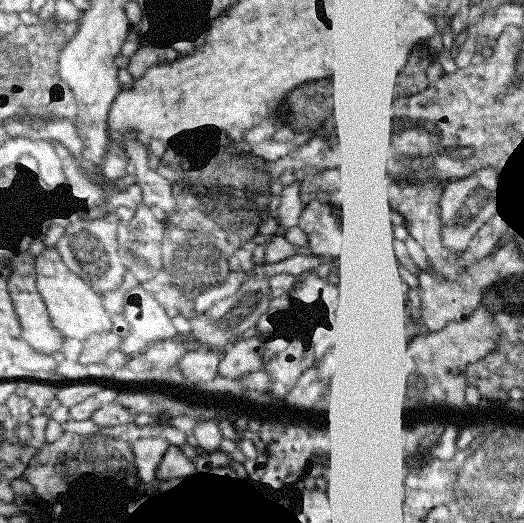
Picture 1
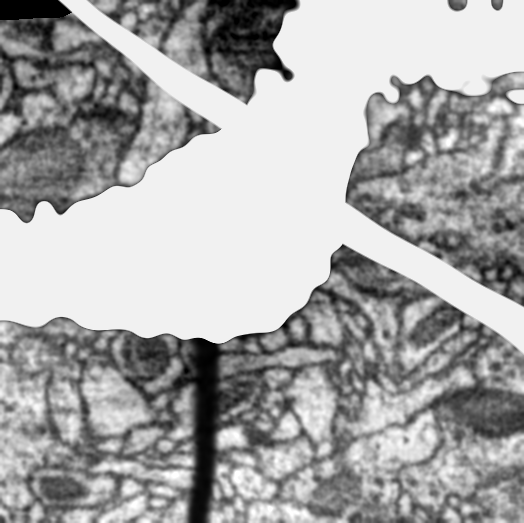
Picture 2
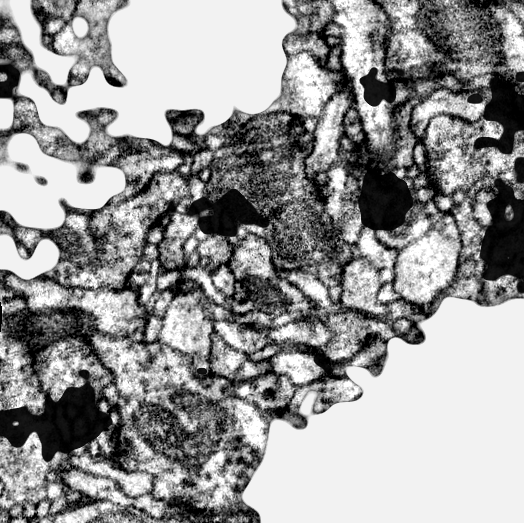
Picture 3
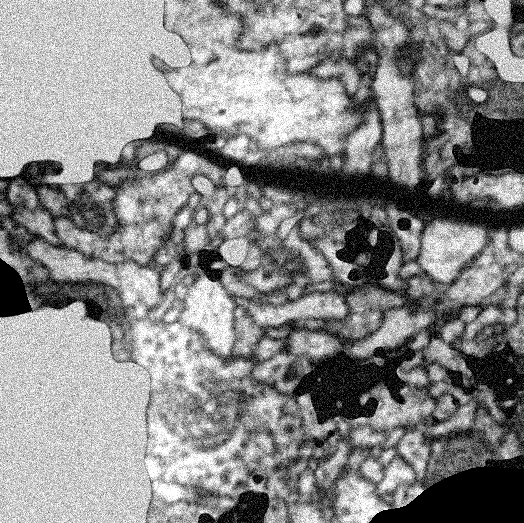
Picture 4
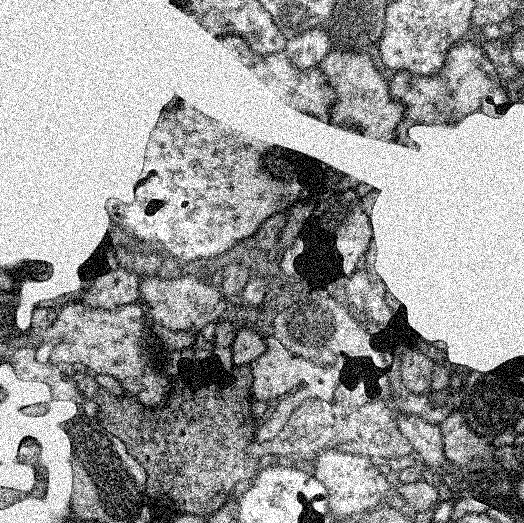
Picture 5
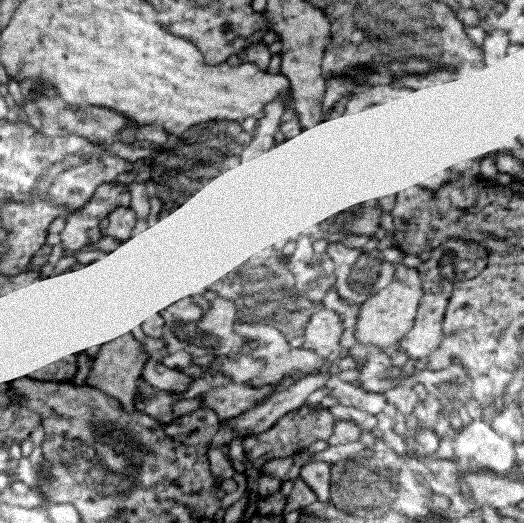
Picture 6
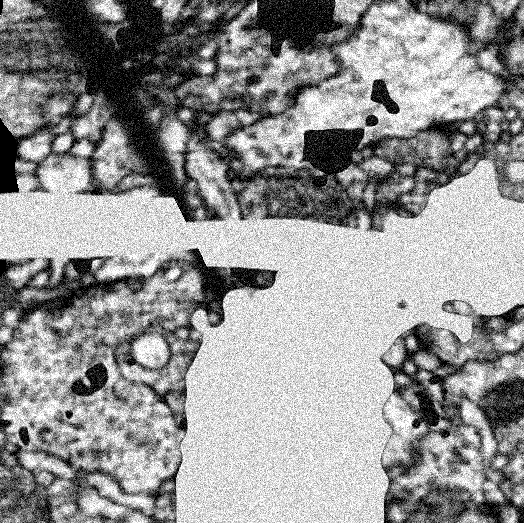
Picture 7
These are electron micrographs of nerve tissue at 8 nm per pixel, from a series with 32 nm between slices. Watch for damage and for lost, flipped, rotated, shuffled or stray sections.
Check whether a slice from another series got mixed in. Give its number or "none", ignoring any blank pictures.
5

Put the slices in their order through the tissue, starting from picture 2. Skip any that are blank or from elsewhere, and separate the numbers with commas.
2, 1, 6, 3, 4, 7

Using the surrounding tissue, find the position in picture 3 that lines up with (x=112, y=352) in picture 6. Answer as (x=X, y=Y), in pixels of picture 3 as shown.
(x=184, y=306)

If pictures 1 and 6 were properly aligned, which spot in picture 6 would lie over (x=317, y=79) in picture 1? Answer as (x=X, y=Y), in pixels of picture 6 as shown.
(x=93, y=105)

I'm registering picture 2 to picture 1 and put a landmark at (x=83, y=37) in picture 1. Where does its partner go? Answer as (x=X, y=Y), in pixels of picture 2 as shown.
(x=143, y=135)

